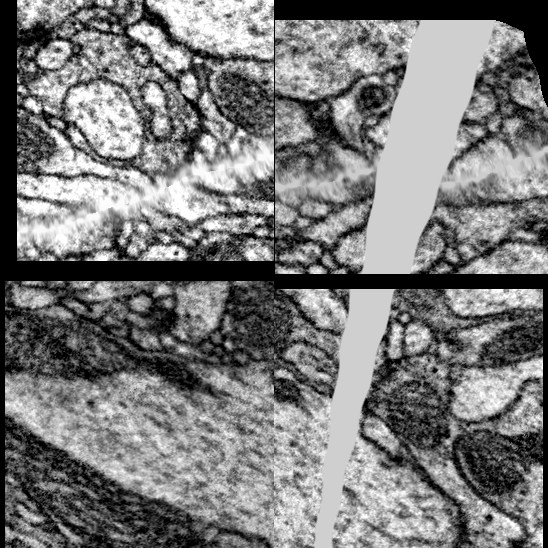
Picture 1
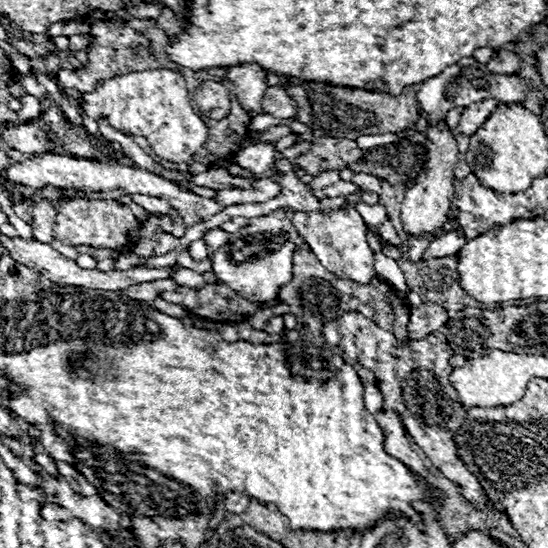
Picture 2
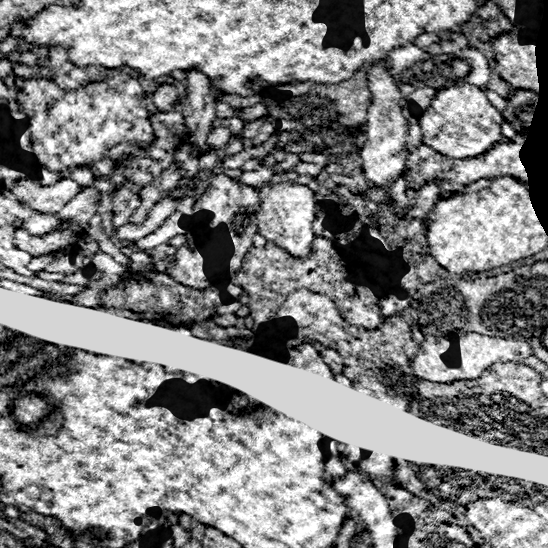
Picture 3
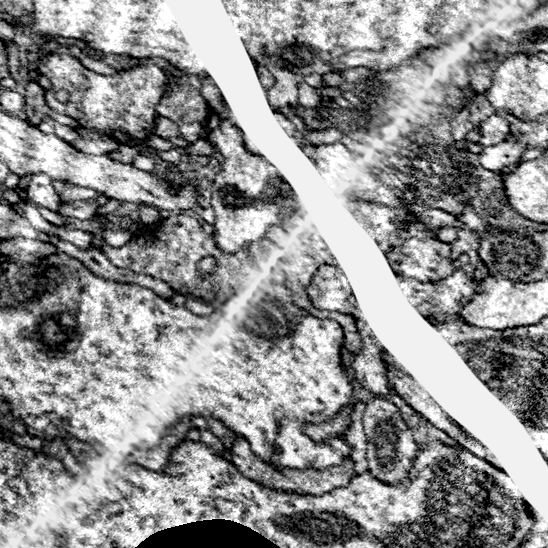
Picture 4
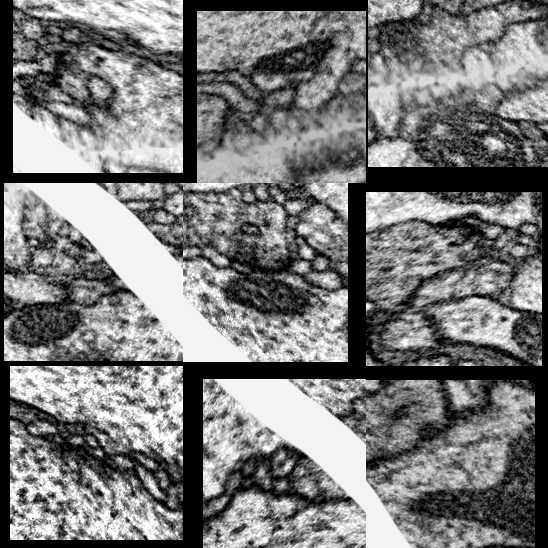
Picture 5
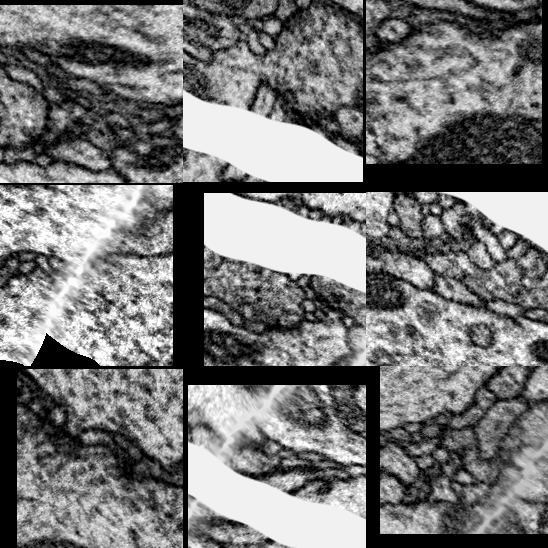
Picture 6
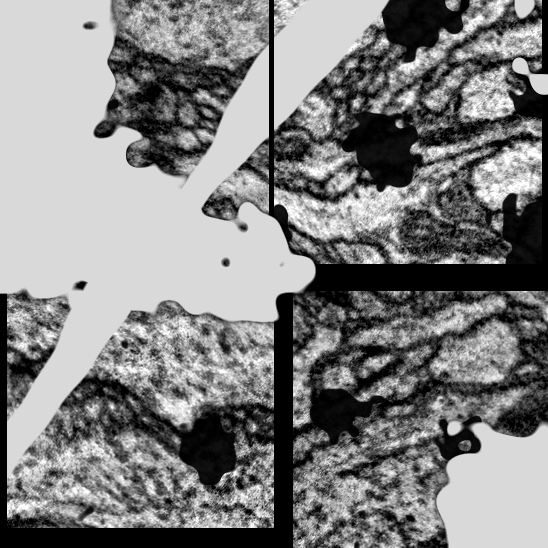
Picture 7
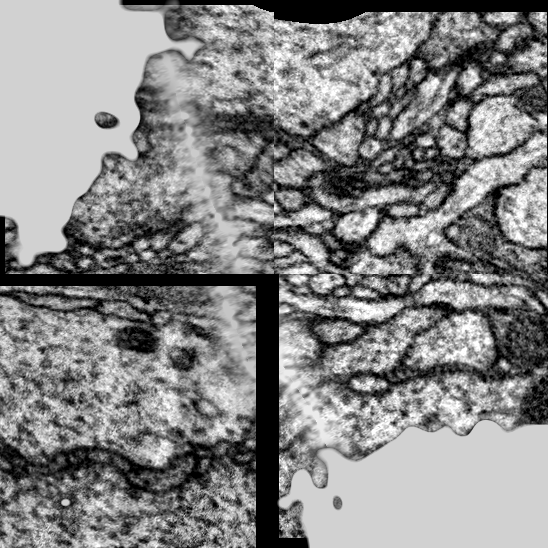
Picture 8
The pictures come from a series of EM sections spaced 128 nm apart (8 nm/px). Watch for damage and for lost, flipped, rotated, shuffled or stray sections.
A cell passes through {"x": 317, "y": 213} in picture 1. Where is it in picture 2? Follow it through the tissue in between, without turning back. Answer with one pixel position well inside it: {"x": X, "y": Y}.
{"x": 368, "y": 183}

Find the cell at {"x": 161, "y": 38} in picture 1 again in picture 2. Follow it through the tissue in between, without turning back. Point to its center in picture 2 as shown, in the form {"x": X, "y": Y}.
{"x": 249, "y": 78}

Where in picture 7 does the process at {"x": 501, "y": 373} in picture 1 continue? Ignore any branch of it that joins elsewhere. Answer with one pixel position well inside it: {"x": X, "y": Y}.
{"x": 487, "y": 355}

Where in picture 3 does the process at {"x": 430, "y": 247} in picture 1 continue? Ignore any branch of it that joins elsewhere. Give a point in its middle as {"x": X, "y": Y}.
{"x": 383, "y": 157}

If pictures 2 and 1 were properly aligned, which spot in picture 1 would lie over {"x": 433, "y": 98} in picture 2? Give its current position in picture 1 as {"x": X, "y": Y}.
{"x": 349, "y": 116}

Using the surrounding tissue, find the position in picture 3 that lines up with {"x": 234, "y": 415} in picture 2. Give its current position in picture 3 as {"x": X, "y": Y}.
{"x": 179, "y": 458}

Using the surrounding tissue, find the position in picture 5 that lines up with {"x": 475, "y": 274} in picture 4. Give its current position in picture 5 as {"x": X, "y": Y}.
{"x": 526, "y": 263}

